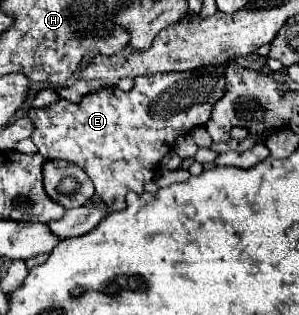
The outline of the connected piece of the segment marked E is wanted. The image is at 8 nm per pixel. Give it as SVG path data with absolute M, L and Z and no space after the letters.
M230 63L226 65L210 65L210 67L200 67L200 69L192 69L192 71L180 71L180 73L162 73L162 75L142 75L142 77L136 77L134 79L134 87L130 91L120 91L118 87L102 87L98 91L92 91L88 95L82 97L80 103L72 103L72 101L58 101L54 105L48 105L48 107L36 107L36 109L30 109L28 117L34 121L36 129L34 129L34 145L38 147L38 153L46 159L66 159L68 163L76 163L78 167L82 167L86 171L86 175L92 179L94 187L96 187L96 193L102 197L102 201L108 205L110 211L122 211L126 209L126 193L128 191L134 191L134 193L144 193L144 185L148 181L154 179L156 175L156 169L164 157L164 143L168 143L170 147L176 143L176 139L188 131L192 131L194 127L200 127L200 125L206 125L212 117L212 109L214 105L224 97L224 91L226 91L226 69L230 67Z

